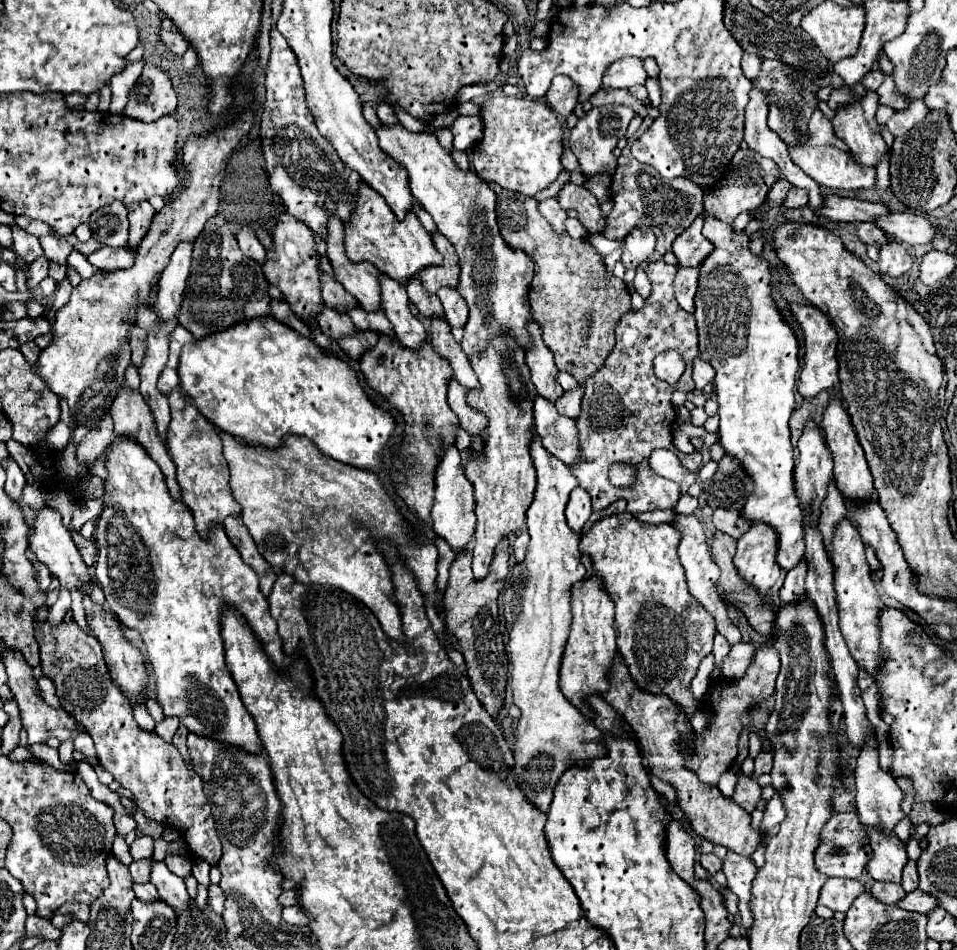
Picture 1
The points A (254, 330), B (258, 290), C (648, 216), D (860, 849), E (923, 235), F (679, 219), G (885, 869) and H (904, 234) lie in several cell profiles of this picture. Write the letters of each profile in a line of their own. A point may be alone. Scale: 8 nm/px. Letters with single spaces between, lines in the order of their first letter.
A
B
C F
D
E H
G

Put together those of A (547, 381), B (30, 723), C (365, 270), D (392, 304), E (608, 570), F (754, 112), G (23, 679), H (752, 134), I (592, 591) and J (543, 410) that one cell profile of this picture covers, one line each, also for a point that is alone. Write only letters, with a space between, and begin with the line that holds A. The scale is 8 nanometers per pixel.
A
B G
C
D
E
F H
I
J

